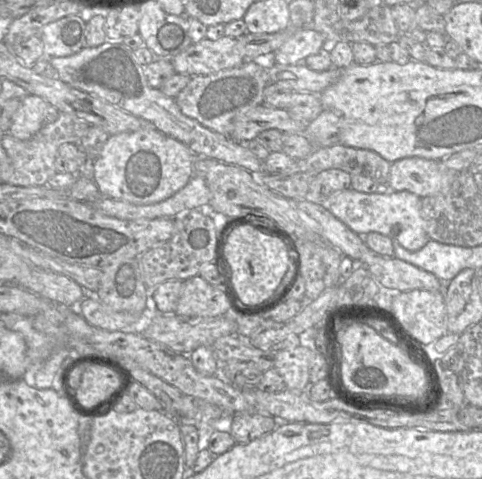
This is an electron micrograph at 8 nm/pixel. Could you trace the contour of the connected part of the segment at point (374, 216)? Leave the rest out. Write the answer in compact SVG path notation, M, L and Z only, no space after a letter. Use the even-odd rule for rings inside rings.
M348 188L327 196L313 195L308 191L305 199L323 206L354 233L361 236L377 232L397 240L410 252L420 250L430 240L426 232L426 222L421 217L421 198L408 191L389 190L386 193L364 193Z

